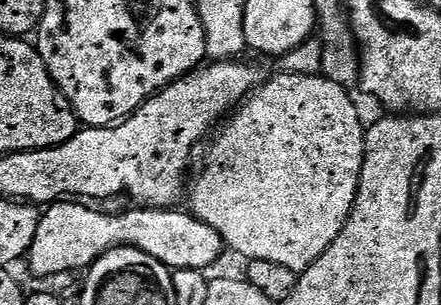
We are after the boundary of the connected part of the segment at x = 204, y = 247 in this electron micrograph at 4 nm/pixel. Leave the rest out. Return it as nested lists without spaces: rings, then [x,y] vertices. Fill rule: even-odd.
[[[58,201],[44,208],[39,229],[35,231],[35,241],[27,256],[27,264],[39,278],[65,275],[80,267],[88,269],[112,247],[134,247],[155,257],[160,263],[166,263],[173,271],[205,271],[227,247],[221,232],[188,210],[133,209],[137,211],[104,215],[84,205],[89,206],[81,201]]]

